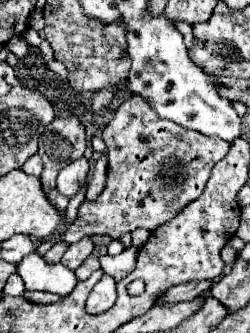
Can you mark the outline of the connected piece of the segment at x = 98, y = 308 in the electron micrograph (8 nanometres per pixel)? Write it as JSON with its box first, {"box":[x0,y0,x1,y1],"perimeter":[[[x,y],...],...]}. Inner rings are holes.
{"box":[86,274,116,314],"perimeter":[[[104,274],[100,278],[100,282],[92,288],[88,302],[86,302],[86,310],[90,314],[102,314],[108,308],[112,308],[116,302],[116,280],[108,274]]]}

